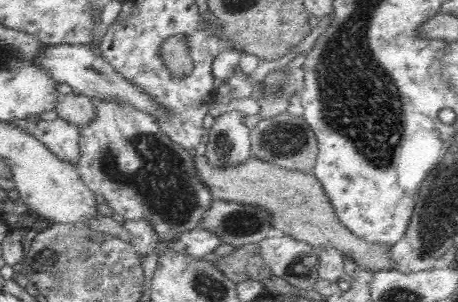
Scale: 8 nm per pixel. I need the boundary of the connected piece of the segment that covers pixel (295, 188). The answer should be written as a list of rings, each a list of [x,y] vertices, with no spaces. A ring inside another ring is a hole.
[[[196,156],[196,168],[206,186],[210,187],[214,199],[249,204],[269,210],[277,233],[312,244],[317,250],[334,248],[343,256],[353,258],[353,262],[359,268],[373,273],[397,268],[397,261],[391,254],[391,243],[368,241],[354,234],[335,213],[332,200],[313,172],[288,170],[255,157],[237,167],[225,167],[210,164],[205,156]]]

